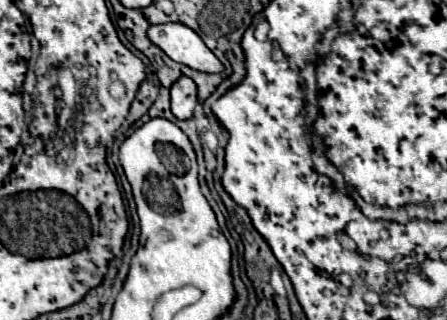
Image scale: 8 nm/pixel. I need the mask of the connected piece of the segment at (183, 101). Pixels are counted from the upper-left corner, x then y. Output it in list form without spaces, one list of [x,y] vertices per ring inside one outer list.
[[[181,76],[181,80],[177,80],[171,88],[171,112],[179,120],[189,120],[195,114],[195,106],[197,106],[197,84],[191,78]]]

